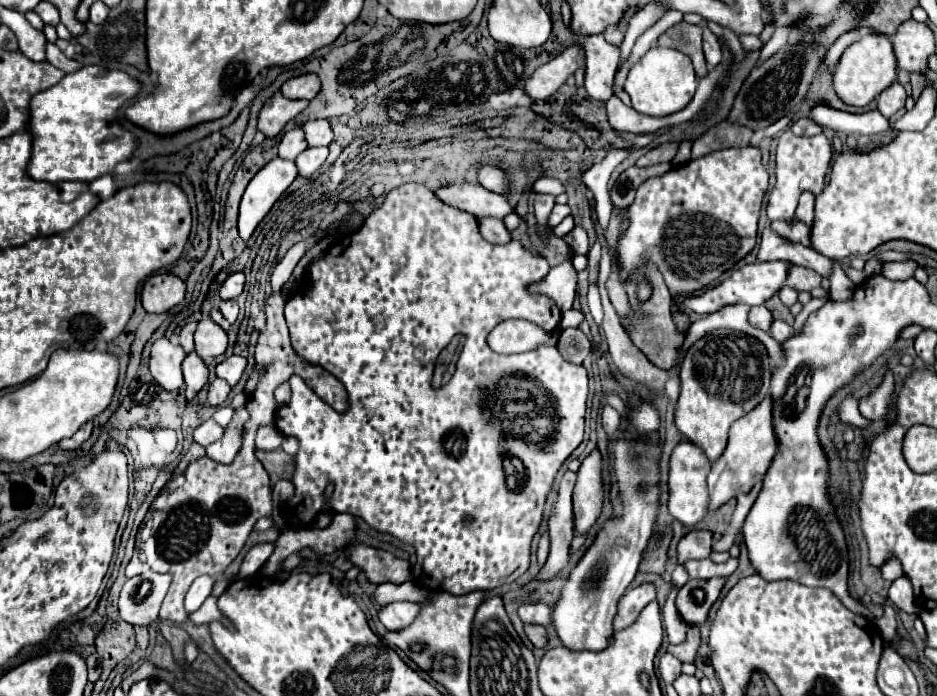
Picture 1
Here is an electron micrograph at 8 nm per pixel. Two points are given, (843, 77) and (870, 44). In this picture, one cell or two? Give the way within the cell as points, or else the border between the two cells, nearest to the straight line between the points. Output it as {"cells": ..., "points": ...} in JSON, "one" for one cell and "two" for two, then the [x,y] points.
{"cells":"one","points":[[851,58]]}

